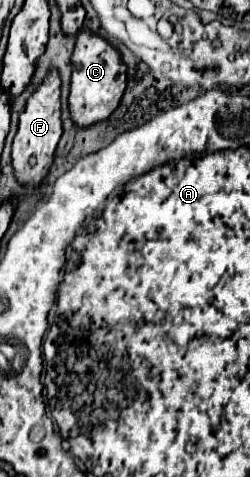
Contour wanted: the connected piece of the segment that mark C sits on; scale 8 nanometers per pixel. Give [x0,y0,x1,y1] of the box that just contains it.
[69,28,127,128]

